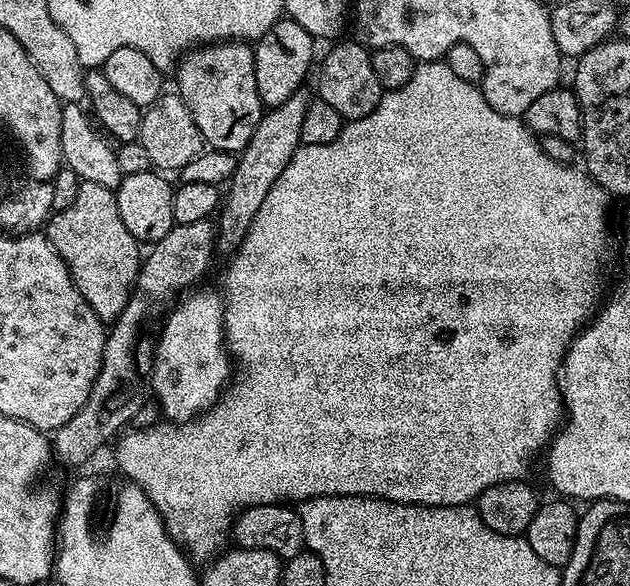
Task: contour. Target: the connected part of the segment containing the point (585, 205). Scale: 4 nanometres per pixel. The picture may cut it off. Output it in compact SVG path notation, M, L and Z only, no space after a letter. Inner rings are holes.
M444 60L420 62L414 68L411 79L403 83L403 87L388 90L375 107L375 111L371 111L371 115L363 119L345 121L339 135L331 143L301 144L295 151L295 155L291 155L291 163L283 167L283 175L279 175L271 191L267 191L267 199L263 199L263 207L259 207L259 215L255 215L247 235L241 241L241 246L232 254L233 262L230 263L229 274L225 277L225 297L223 296L225 347L234 362L241 361L241 366L238 369L236 366L232 374L231 384L211 408L197 414L191 421L153 425L142 433L126 432L120 438L122 441L117 449L117 461L121 464L122 471L129 476L128 480L132 484L144 491L147 499L156 507L157 514L165 522L165 529L170 537L181 546L182 550L187 551L188 556L193 559L205 556L208 558L216 554L222 548L220 545L224 543L226 534L232 530L237 514L243 509L250 509L252 505L300 503L311 497L380 497L382 501L397 501L401 505L469 505L476 502L478 495L487 491L487 487L495 483L522 480L526 476L524 473L528 471L529 464L533 461L533 456L540 449L542 452L548 446L562 424L563 402L559 384L561 360L569 350L569 344L573 338L594 316L598 308L597 296L600 295L601 289L597 286L597 276L601 273L601 256L609 245L609 221L605 216L609 213L610 194L606 193L602 185L594 183L588 173L580 168L577 168L578 170L573 168L577 167L572 164L555 163L555 159L543 155L540 140L521 117L508 117L495 111L495 107L487 103L485 94L480 88L459 79L459 75L455 75L455 71L451 71L451 67L446 65Z

